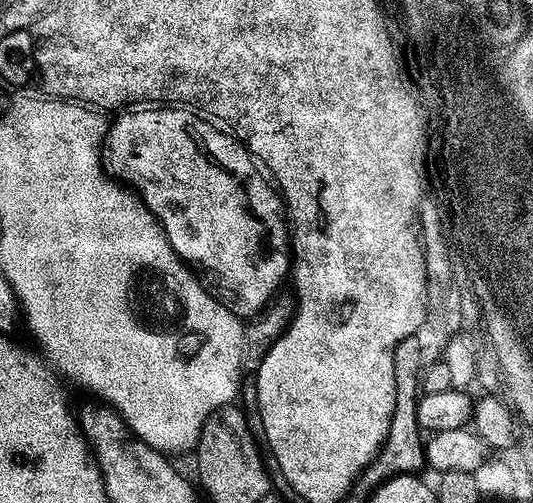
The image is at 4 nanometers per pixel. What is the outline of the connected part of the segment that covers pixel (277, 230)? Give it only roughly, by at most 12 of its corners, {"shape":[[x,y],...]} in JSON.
{"shape":[[189,107],[118,112],[107,157],[238,317],[290,276],[282,194]]}

